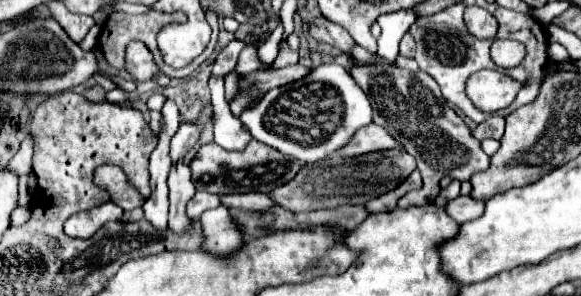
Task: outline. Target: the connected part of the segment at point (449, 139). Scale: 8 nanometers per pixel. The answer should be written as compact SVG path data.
M377 60L375 64L353 66L351 76L359 84L359 88L367 94L373 106L373 122L383 126L393 138L397 138L403 148L415 156L417 170L423 176L421 190L407 192L399 200L399 208L407 208L411 204L427 204L439 192L441 176L451 176L457 180L469 180L475 172L481 172L489 166L489 156L483 152L481 142L473 136L471 128L455 114L453 108L447 106L445 98L437 82L425 72L407 72L389 62Z

